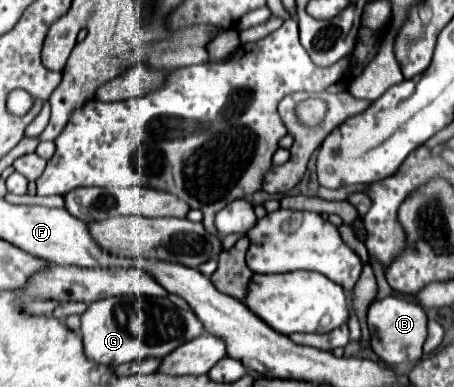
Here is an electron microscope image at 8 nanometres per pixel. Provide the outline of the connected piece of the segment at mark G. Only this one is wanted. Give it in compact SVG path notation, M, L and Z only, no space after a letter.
M134 295L108 297L90 303L80 319L84 355L104 365L120 365L144 357L166 357L166 353L172 353L176 347L202 333L198 317L190 309L172 307L168 297L150 297L150 301Z

